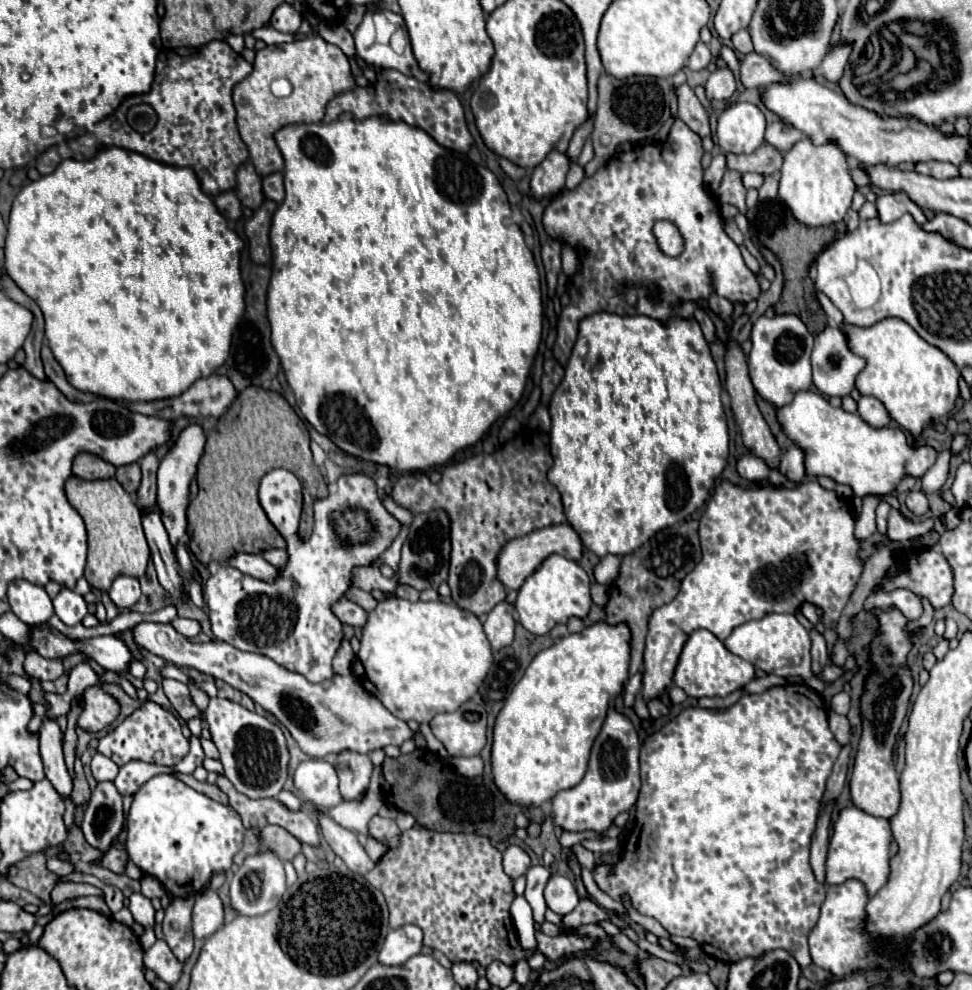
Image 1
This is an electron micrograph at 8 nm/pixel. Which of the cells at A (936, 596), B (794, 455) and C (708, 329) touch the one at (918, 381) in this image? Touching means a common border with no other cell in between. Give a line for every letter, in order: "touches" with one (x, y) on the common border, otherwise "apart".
A: apart
B: apart
C: apart

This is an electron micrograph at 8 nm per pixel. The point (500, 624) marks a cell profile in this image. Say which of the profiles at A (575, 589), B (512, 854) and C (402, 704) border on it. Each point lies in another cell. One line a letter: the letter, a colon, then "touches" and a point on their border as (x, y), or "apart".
A: touches (514, 614)
B: apart
C: touches (486, 636)

